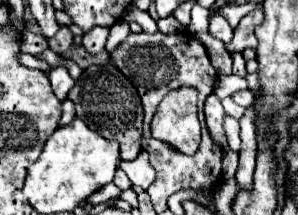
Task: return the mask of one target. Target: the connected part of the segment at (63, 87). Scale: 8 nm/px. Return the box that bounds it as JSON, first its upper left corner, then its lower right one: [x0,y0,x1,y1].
[49,68,75,100]

